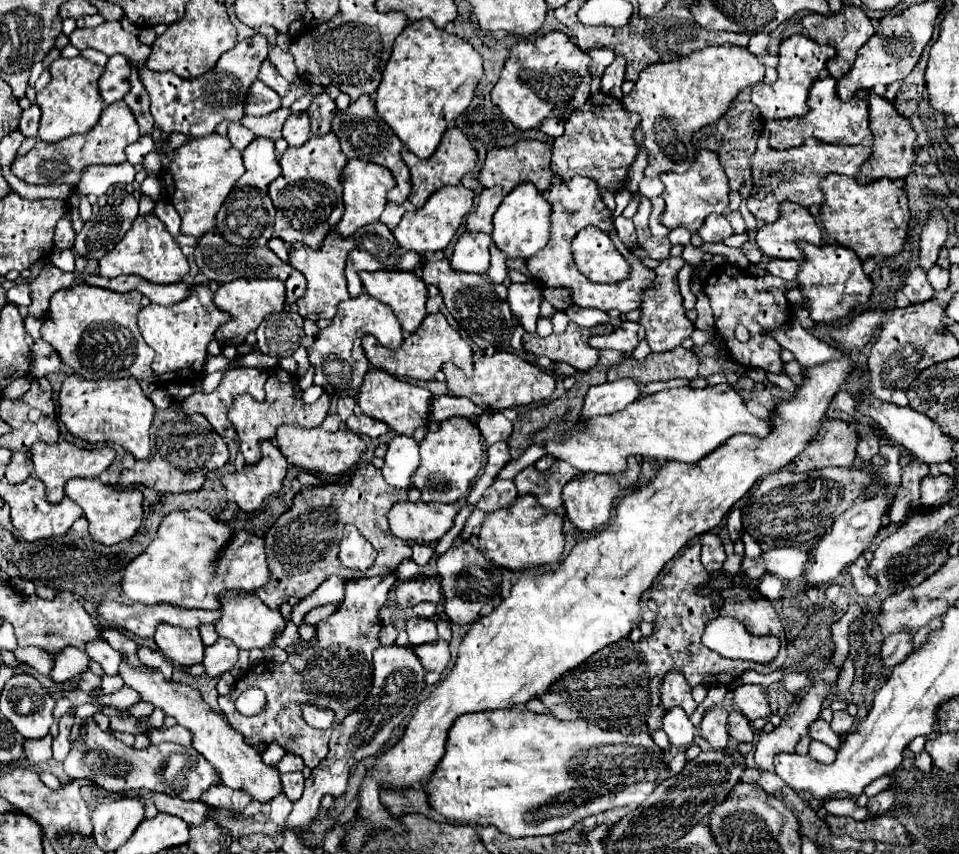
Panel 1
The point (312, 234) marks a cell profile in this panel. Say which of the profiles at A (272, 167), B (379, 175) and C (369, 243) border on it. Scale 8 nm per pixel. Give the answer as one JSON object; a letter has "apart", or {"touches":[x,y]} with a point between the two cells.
{"A":{"touches":[270,197]},"B":{"touches":[342,195]},"C":"apart"}

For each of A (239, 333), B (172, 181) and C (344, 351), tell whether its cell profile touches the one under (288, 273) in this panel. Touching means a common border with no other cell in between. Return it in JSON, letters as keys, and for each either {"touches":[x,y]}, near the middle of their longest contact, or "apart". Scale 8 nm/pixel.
{"A":{"touches":[262,278]},"B":{"touches":[206,233]},"C":"apart"}

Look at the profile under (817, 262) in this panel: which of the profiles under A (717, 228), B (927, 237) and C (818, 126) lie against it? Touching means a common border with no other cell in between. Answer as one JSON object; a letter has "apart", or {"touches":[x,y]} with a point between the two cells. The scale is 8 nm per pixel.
{"A":"apart","B":"apart","C":"apart"}

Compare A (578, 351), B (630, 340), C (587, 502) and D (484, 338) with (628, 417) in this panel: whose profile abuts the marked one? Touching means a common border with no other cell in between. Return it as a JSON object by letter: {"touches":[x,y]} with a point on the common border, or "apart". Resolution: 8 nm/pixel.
{"A":"apart","B":"apart","C":{"touches":[614,474]},"D":"apart"}

